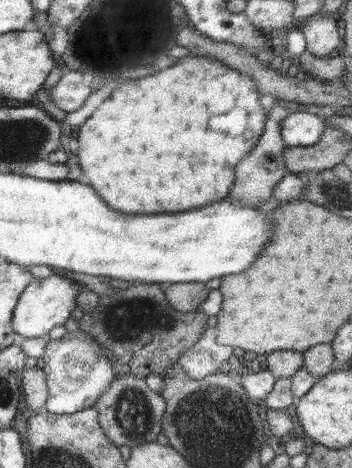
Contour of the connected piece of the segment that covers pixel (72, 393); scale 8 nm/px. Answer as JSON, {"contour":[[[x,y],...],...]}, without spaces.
{"contour":[[[66,332],[61,338],[49,339],[44,346],[42,360],[44,367],[41,369],[45,375],[45,384],[47,385],[47,398],[42,410],[52,414],[72,414],[80,410],[91,408],[98,399],[98,396],[112,383],[117,376],[115,369],[110,367],[99,349],[97,342],[84,332]]]}

